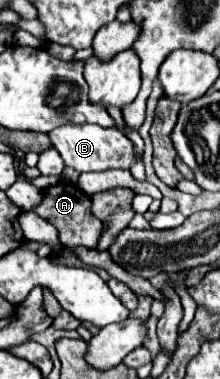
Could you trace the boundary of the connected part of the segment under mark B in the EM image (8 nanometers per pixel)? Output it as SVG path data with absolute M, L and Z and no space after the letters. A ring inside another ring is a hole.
M82 124L82 126L58 126L48 134L52 146L60 152L64 164L68 168L74 168L78 172L102 172L112 168L128 170L134 162L140 158L136 156L136 146L130 138L126 138L116 126L94 126L94 124Z

